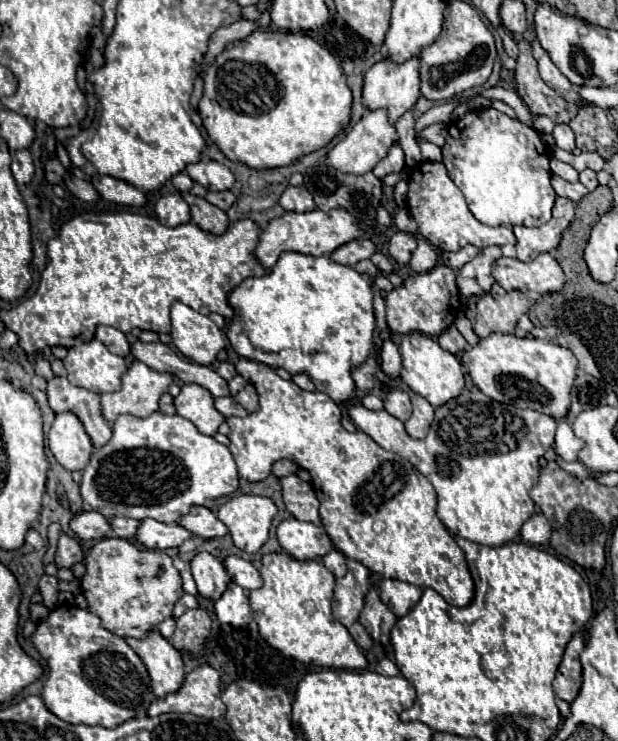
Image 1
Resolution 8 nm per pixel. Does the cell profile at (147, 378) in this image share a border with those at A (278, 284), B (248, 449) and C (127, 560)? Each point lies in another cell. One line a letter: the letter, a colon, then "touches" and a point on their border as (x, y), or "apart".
A: apart
B: apart
C: apart

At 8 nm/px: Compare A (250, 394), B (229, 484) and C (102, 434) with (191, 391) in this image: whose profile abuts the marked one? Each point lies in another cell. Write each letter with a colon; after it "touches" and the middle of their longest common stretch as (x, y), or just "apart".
A: apart
B: touches (194, 424)
C: apart

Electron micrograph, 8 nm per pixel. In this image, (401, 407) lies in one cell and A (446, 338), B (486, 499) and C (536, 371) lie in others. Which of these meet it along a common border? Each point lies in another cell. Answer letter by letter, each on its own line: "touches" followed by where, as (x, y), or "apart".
A: apart
B: touches (393, 416)
C: apart

